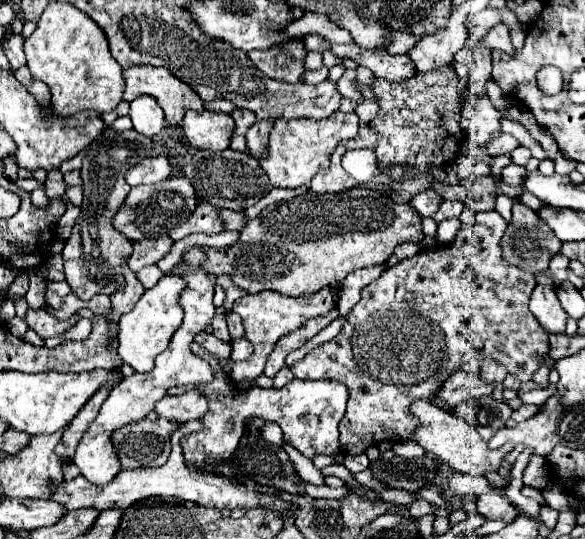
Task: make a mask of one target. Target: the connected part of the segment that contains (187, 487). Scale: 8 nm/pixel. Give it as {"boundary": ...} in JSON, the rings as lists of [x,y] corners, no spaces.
{"boundary":[[[189,421],[182,424],[177,429],[177,432],[173,434],[171,438],[171,456],[167,460],[165,466],[161,468],[135,468],[135,470],[121,470],[109,484],[91,484],[87,482],[81,474],[77,478],[73,478],[71,482],[61,482],[61,484],[49,484],[51,488],[51,500],[59,502],[65,512],[73,512],[73,510],[79,510],[79,508],[95,508],[97,512],[103,512],[103,510],[113,510],[113,508],[127,508],[143,498],[149,498],[149,496],[175,496],[175,498],[183,498],[183,500],[191,500],[191,502],[197,502],[197,504],[203,504],[203,506],[217,506],[217,508],[237,508],[237,506],[243,506],[243,508],[255,508],[255,506],[263,506],[263,508],[271,508],[271,510],[277,510],[277,512],[285,512],[287,504],[279,504],[279,498],[277,496],[265,496],[265,494],[257,494],[255,490],[249,490],[247,486],[241,486],[241,484],[233,484],[231,480],[223,478],[223,476],[215,476],[215,474],[203,474],[203,472],[195,472],[195,470],[189,470],[185,468],[183,464],[183,452],[181,452],[181,446],[179,446],[179,440],[185,436],[185,434],[192,434],[199,432],[203,429],[201,421]]]}

